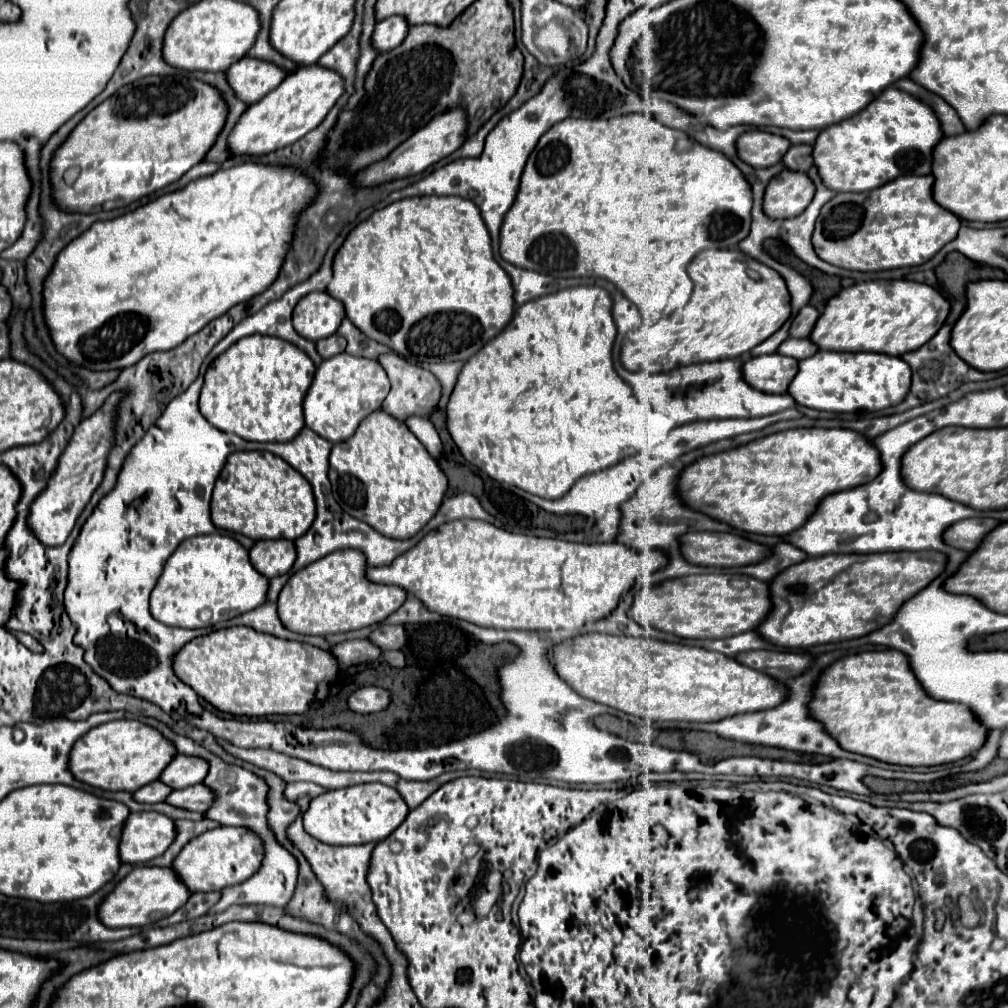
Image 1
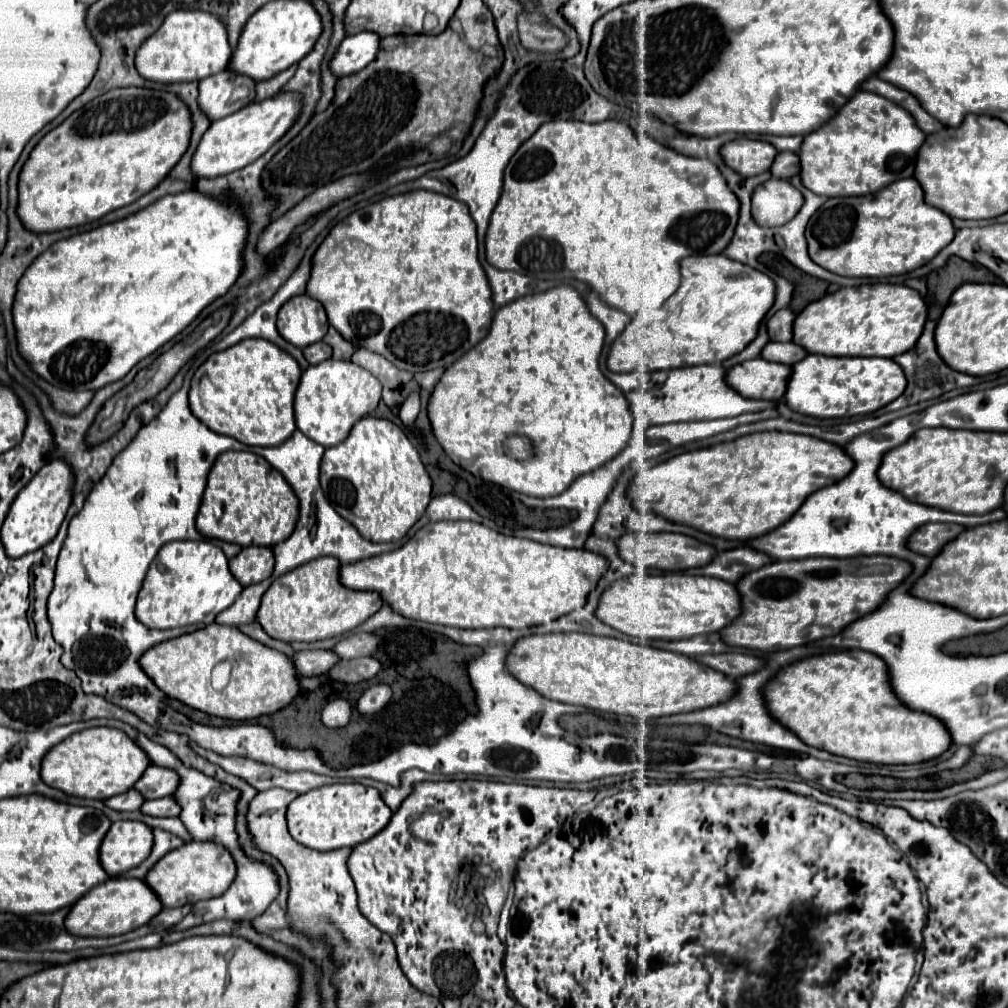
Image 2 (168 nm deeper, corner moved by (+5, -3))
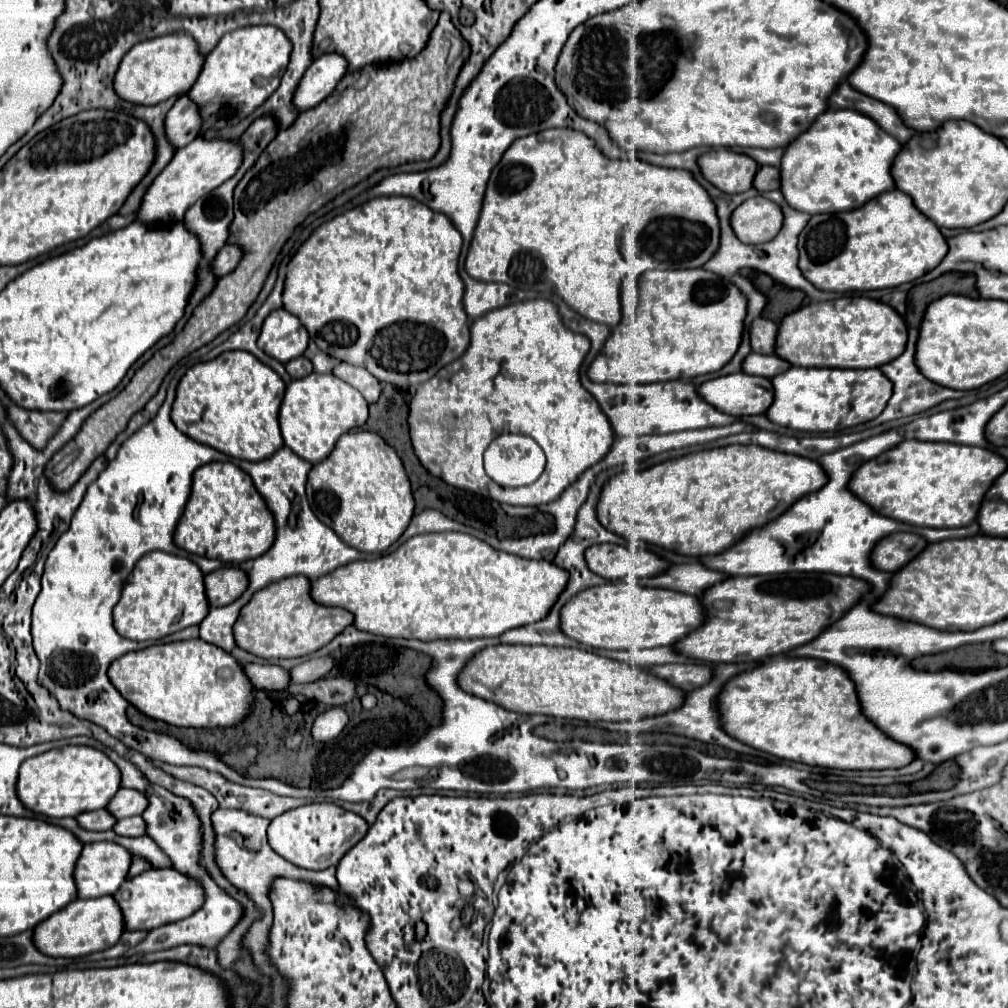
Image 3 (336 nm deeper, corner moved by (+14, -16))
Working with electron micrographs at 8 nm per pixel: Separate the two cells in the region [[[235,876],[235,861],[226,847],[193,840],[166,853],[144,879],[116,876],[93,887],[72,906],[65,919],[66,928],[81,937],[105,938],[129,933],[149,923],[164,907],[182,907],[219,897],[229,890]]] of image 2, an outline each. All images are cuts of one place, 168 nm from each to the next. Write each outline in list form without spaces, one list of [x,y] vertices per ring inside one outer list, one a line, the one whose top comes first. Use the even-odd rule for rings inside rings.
[[[193,840],[161,857],[144,877],[144,881],[152,887],[164,907],[174,908],[219,897],[229,890],[235,876],[235,861],[226,847],[219,843]]]
[[[125,876],[110,877],[93,887],[72,906],[65,919],[66,928],[72,935],[105,938],[129,933],[149,923],[164,908],[152,887],[144,879]]]

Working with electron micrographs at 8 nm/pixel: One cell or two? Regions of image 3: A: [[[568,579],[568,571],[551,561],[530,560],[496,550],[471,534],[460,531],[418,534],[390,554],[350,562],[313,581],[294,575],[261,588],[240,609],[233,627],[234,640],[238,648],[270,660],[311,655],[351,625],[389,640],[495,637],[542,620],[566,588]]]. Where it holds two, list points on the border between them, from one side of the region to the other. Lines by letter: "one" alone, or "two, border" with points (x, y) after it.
A: two, border (311, 581), (311, 598), (322, 605), (343, 607), (352, 617), (351, 624)

